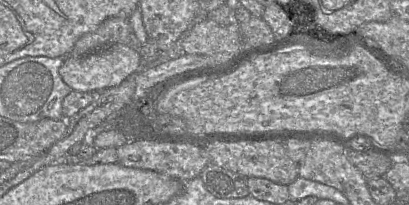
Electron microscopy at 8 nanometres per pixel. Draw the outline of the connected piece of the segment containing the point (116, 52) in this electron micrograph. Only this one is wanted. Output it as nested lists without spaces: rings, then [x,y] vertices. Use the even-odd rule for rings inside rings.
[[[118,43],[80,58],[67,56],[59,69],[59,74],[62,80],[73,90],[92,92],[118,86],[130,75],[137,73],[142,67],[143,61],[139,50]]]

